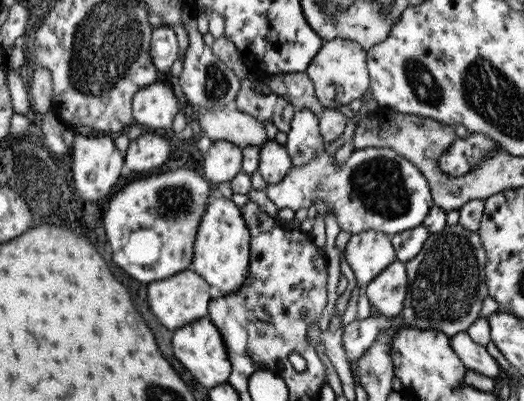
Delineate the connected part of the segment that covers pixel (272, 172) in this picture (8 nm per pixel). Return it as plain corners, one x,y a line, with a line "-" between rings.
274,140
264,141
264,144
259,146
258,154
257,170
266,184
276,184
292,168
293,164
286,149

